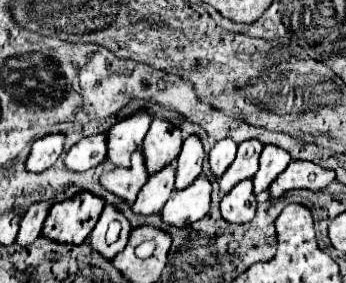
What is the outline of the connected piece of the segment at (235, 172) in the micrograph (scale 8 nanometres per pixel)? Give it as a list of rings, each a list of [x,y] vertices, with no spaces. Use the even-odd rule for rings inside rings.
[[[246,140],[238,146],[236,160],[230,164],[230,168],[224,172],[224,176],[218,180],[222,194],[228,194],[238,182],[248,180],[256,174],[258,158],[260,158],[262,148],[264,146],[258,140]]]

